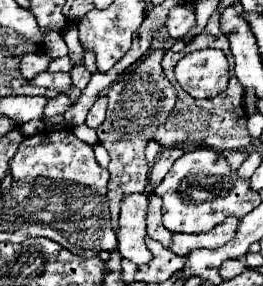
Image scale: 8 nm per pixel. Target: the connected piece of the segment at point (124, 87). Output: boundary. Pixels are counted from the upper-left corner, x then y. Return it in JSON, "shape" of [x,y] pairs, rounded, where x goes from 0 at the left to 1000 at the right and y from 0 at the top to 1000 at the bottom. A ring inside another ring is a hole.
{"shape":[[[582,175],[551,217],[529,217],[521,231],[536,238],[506,238],[468,252],[414,308],[414,378],[407,378],[407,413],[399,427],[369,448],[369,476],[376,476],[376,503],[392,503],[392,517],[414,531],[422,566],[414,566],[414,650],[407,650],[407,692],[414,692],[414,734],[422,734],[422,776],[437,790],[445,762],[452,762],[452,706],[468,699],[468,685],[483,678],[513,678],[513,671],[544,671],[544,657],[559,650],[559,622],[567,622],[567,580],[551,559],[551,510],[567,490],[582,490],[589,448],[605,434],[620,434],[620,420],[635,420],[643,392],[658,385],[665,343],[673,343],[673,315],[658,308],[658,294],[635,280],[635,266],[620,259],[612,238],[612,210],[620,210],[627,175]]]}

